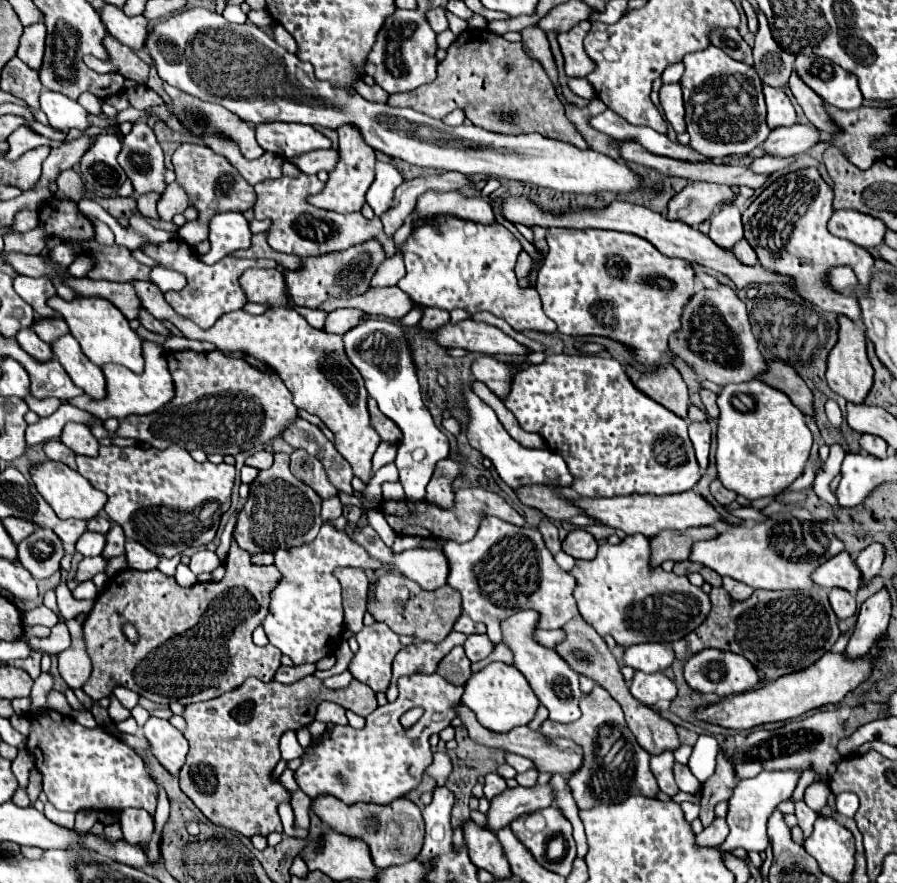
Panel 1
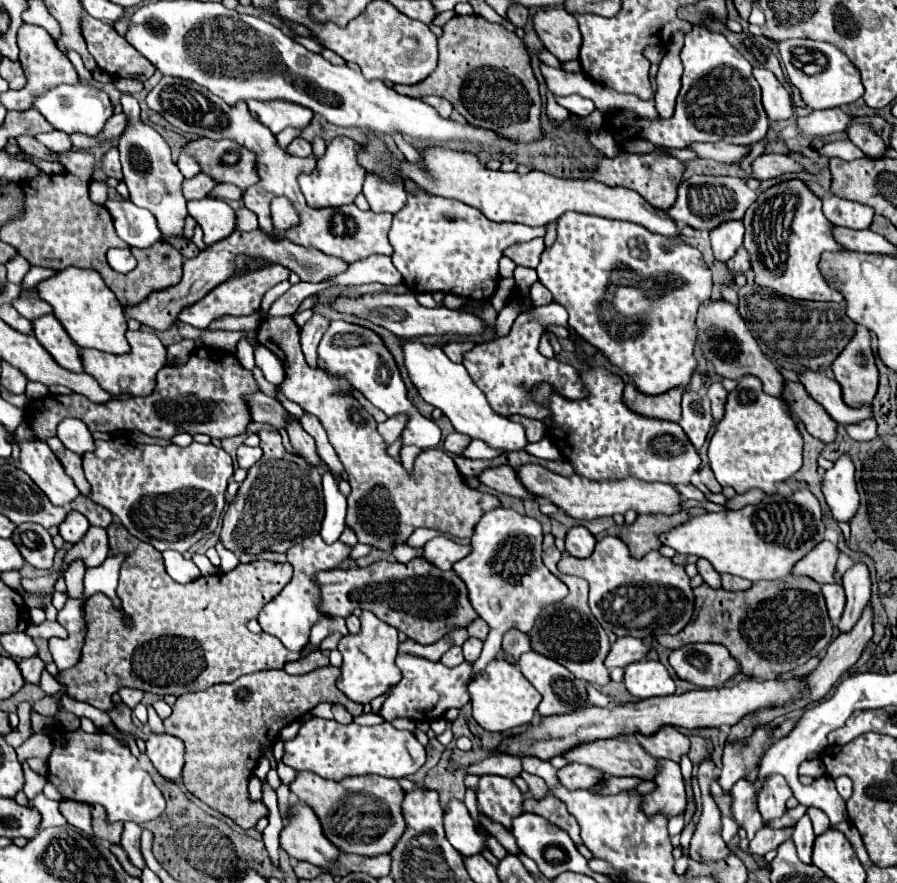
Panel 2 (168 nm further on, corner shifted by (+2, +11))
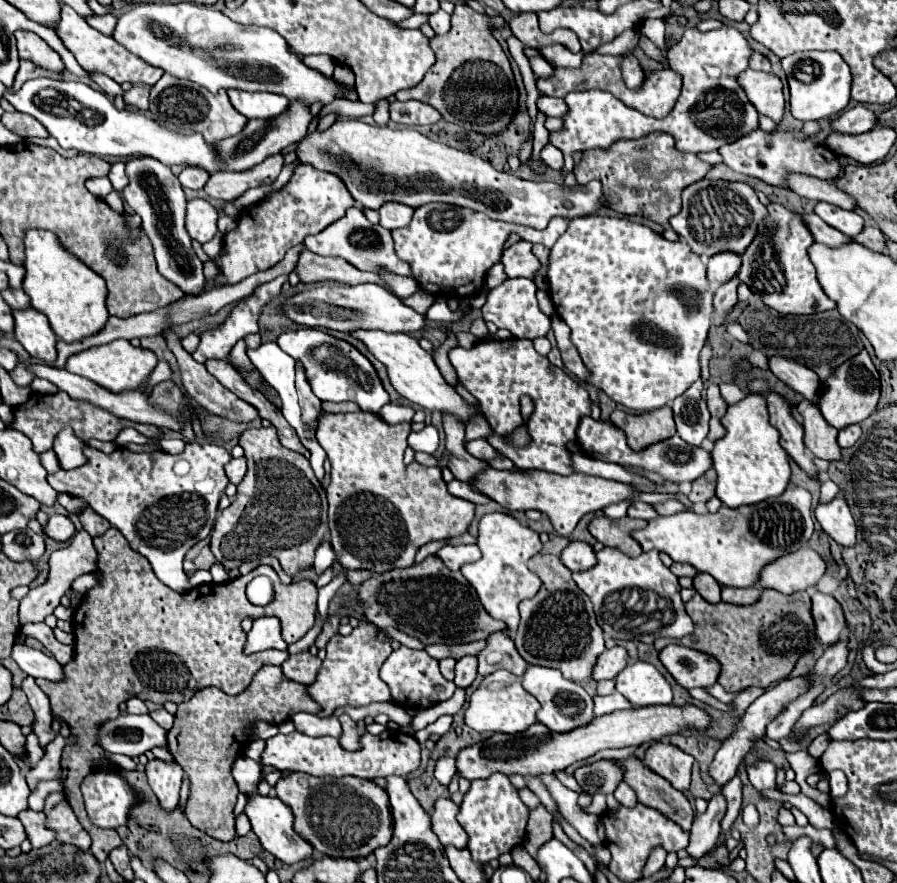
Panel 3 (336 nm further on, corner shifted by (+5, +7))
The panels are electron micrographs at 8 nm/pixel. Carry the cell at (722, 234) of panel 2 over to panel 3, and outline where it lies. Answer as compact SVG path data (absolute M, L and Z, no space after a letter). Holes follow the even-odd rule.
M722 252L718 256L712 256L708 260L708 282L726 284L738 274L738 268L740 268L740 256L734 256L732 252Z

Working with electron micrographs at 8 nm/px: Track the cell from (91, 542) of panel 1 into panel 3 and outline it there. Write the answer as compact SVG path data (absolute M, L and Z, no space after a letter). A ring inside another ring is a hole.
M52 514L52 516L48 518L48 524L46 524L42 530L44 530L44 534L46 534L48 538L64 542L64 540L70 540L70 538L74 536L74 530L76 530L76 528L74 528L74 524L70 522L68 516Z

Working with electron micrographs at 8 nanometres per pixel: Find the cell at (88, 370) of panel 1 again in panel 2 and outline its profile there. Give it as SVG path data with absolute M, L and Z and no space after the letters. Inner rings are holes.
M53 314L37 318L33 322L33 332L35 332L35 338L57 360L57 364L61 364L63 368L67 368L71 372L85 372L83 360L79 354L79 346L69 338L65 328Z

